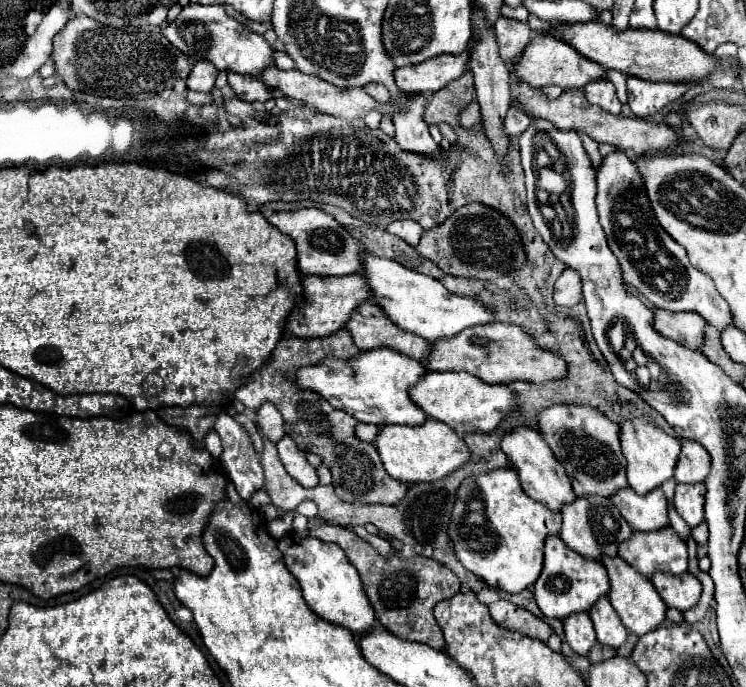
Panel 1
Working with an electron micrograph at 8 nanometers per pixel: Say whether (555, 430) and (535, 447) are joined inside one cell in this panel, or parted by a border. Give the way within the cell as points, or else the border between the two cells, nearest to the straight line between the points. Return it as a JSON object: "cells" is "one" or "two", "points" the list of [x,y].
{"cells":"two","points":[[538,430],[545,443],[548,443],[548,446],[551,448],[555,459],[558,459],[559,463],[563,464],[565,473],[571,480],[576,496]]}

